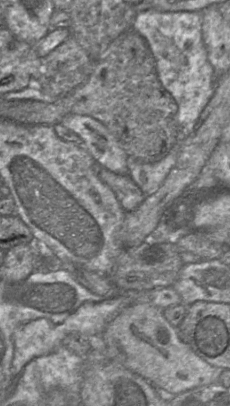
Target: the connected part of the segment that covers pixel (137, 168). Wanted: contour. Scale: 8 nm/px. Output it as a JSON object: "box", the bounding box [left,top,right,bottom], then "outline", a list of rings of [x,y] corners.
{"box":[129,142,178,196],"outline":[[[178,142],[161,160],[153,163],[129,161],[129,176],[145,196],[155,192],[176,163]]]}

